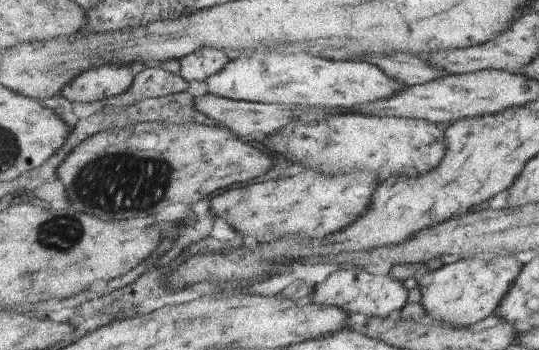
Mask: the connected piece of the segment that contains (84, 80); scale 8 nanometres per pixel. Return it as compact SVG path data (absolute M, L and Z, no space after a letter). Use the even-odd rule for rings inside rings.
M106 63L91 67L72 80L61 91L68 101L83 103L104 100L126 93L136 81L138 68L132 65Z

